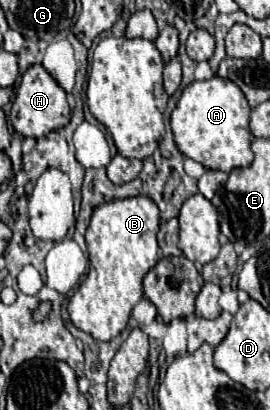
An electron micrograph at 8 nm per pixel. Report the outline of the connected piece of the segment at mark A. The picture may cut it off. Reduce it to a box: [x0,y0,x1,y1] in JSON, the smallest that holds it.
[171,76,253,172]

